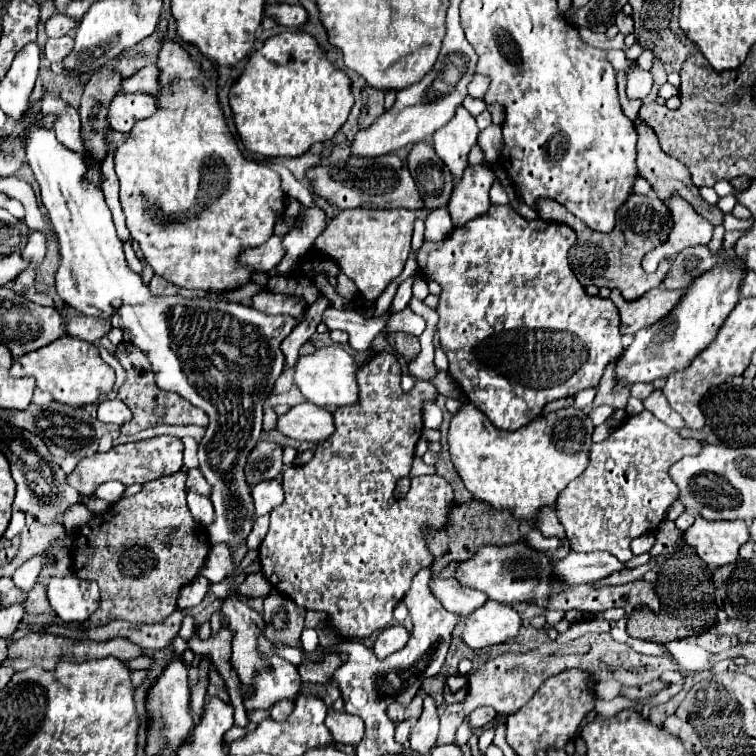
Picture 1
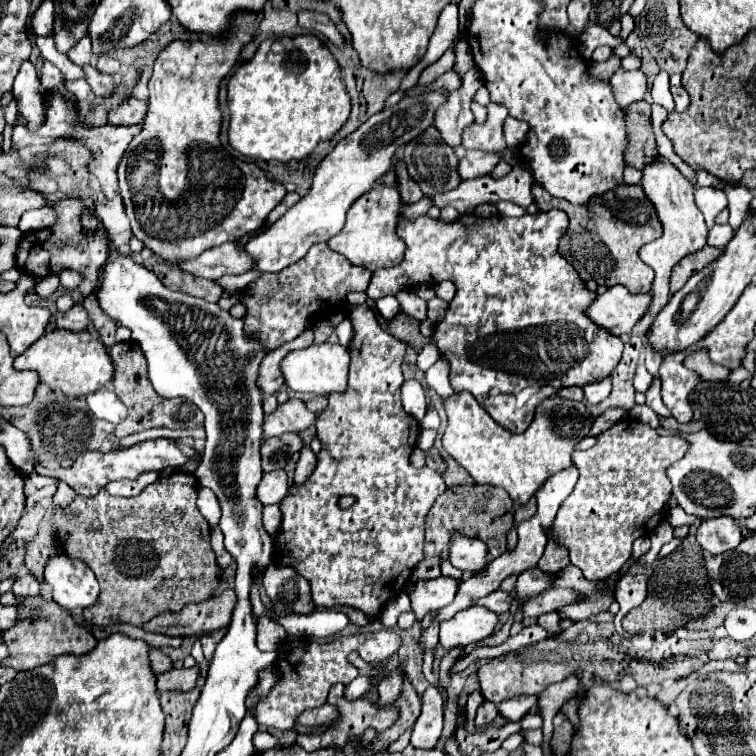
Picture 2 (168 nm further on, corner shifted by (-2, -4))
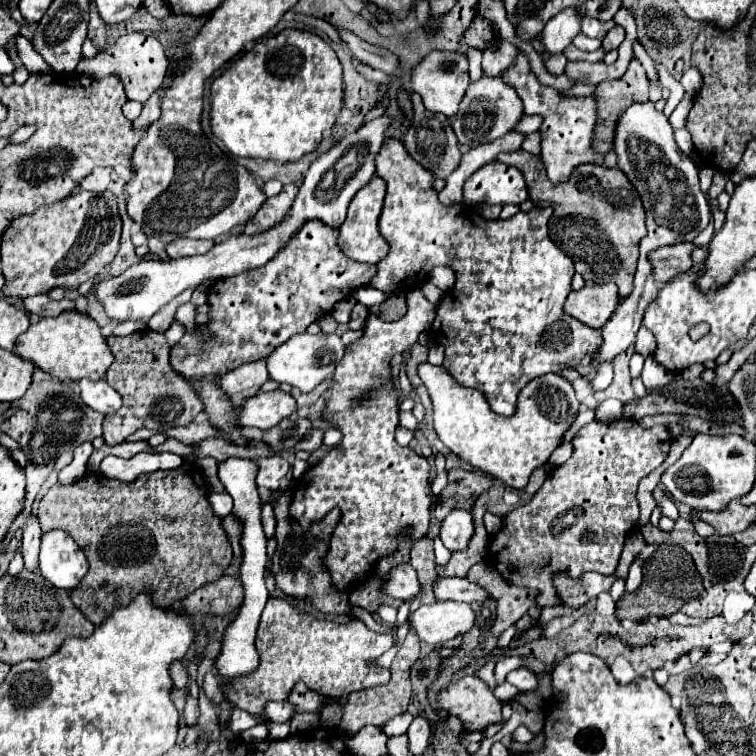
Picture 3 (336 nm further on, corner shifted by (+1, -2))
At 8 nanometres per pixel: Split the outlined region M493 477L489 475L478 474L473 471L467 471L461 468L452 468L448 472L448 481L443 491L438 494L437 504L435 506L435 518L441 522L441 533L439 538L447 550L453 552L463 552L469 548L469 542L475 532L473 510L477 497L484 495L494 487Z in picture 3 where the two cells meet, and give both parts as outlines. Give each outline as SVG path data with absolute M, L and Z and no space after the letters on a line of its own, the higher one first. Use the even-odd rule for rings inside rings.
M452 468L448 472L448 481L443 491L438 494L435 506L435 518L442 522L455 509L473 513L477 497L484 495L494 487L493 477L467 471L461 468Z
M462 509L452 510L442 520L440 532L441 542L451 553L467 550L475 532L472 513Z

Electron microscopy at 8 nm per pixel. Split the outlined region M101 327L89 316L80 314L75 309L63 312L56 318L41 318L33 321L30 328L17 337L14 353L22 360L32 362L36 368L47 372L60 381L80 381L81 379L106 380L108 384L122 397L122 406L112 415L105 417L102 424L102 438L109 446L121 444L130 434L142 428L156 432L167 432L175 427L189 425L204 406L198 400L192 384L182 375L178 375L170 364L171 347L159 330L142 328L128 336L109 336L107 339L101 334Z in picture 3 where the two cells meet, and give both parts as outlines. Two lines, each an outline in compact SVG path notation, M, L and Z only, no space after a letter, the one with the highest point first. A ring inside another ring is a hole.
M75 309L63 312L56 318L37 319L24 334L17 337L14 353L22 360L32 362L36 368L47 372L56 380L102 380L113 364L114 356L100 328L93 318L80 314Z
M144 327L128 336L109 336L106 341L113 353L114 362L106 372L104 380L121 395L122 406L103 421L102 438L105 444L121 444L130 434L142 428L166 433L169 429L189 425L204 411L204 406L201 400L198 400L190 381L178 375L171 367L171 347L164 333Z

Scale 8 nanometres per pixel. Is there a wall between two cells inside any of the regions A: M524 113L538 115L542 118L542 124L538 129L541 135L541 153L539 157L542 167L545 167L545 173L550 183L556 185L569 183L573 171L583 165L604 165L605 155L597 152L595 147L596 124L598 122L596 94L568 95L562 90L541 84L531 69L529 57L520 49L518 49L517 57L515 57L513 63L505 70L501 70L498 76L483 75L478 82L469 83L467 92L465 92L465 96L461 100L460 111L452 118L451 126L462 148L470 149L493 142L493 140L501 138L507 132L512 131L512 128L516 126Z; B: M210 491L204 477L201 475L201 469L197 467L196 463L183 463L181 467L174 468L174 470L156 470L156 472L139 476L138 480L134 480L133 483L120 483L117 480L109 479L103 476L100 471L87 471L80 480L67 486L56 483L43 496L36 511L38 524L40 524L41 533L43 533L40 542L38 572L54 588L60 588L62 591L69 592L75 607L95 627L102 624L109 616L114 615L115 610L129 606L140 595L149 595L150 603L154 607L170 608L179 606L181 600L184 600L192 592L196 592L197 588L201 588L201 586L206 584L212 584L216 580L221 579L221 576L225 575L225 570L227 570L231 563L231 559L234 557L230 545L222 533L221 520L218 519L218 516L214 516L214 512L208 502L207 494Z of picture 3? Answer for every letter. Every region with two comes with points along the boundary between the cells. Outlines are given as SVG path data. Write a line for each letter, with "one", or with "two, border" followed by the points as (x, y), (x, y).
A: two, border (499, 75), (500, 79), (518, 95), (523, 113)
B: two, border (43, 534), (52, 529), (61, 529), (76, 543), (88, 561), (85, 577), (70, 593)

